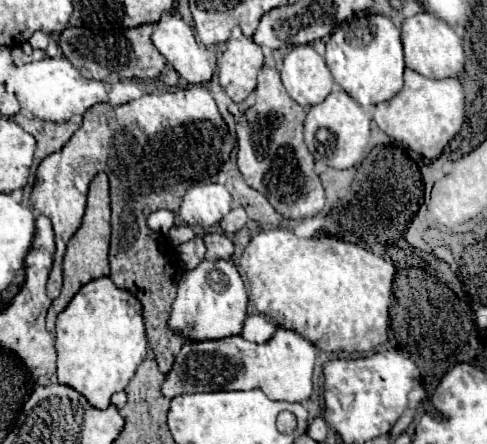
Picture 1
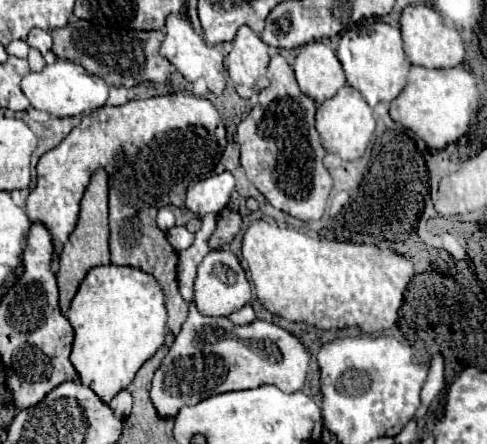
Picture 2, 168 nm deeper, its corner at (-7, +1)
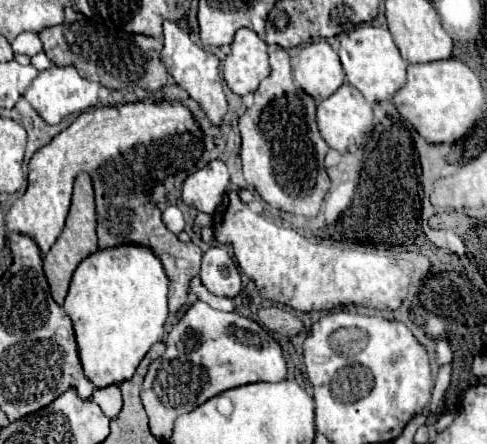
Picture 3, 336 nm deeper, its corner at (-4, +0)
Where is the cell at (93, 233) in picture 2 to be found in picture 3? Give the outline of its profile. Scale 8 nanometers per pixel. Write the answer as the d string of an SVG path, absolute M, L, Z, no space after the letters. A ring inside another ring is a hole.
M86 172L78 174L76 184L74 184L74 196L72 196L72 206L70 206L70 214L66 220L66 226L60 234L60 238L56 240L56 244L50 248L50 252L44 256L44 274L48 278L50 284L50 292L52 298L56 300L56 304L64 304L64 298L68 294L68 286L72 280L72 274L76 270L76 266L90 254L94 254L98 250L98 236L96 236L96 204L94 204L94 186L92 180Z

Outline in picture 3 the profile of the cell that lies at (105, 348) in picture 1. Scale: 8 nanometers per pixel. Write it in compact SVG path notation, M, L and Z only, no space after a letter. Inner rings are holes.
M118 246L112 250L98 250L78 264L72 276L72 284L65 298L64 310L72 318L78 356L84 374L94 384L94 388L106 388L130 380L146 356L152 344L160 342L164 336L164 322L168 316L168 278L160 260L148 248L140 246Z

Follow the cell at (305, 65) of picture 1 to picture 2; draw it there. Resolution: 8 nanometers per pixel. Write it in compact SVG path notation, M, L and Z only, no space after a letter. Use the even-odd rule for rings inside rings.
M321 41L299 47L293 67L301 91L315 103L331 99L347 83L335 51Z

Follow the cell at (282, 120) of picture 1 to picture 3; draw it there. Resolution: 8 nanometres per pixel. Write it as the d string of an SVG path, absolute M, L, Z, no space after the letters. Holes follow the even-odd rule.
M270 46L270 70L270 76L264 78L260 82L260 88L254 92L254 106L238 118L238 128L242 136L240 156L244 178L272 208L312 218L318 214L324 194L330 188L330 178L324 170L324 156L328 152L328 146L316 126L316 104L312 96L294 86L288 54L284 48Z

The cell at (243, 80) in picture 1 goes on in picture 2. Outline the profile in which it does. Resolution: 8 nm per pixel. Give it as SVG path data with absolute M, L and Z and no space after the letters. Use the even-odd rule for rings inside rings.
M247 25L237 31L233 49L225 57L225 67L243 99L249 99L253 93L269 87L269 79L265 75L269 65L267 49L269 45L263 43L261 37Z

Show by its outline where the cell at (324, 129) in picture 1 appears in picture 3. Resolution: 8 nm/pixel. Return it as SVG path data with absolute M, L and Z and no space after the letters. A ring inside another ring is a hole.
M342 84L330 98L322 100L318 104L318 112L316 112L316 122L318 122L318 128L320 128L324 142L330 148L338 150L340 154L348 154L348 152L358 150L364 136L372 130L372 118L374 118L372 106L350 84Z

